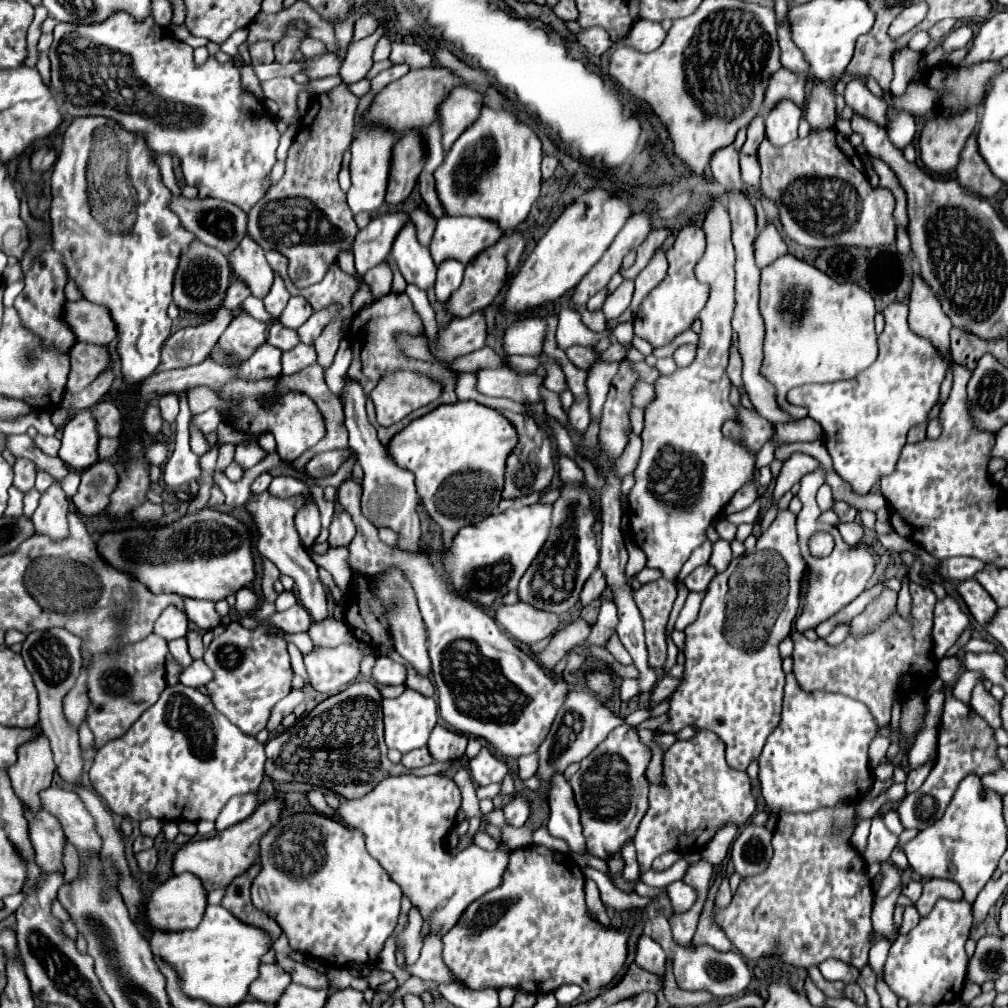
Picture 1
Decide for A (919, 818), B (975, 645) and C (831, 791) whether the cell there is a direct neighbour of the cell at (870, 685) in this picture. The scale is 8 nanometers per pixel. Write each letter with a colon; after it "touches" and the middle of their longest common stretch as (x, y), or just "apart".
A: touches (936, 668)
B: apart
C: touches (839, 693)

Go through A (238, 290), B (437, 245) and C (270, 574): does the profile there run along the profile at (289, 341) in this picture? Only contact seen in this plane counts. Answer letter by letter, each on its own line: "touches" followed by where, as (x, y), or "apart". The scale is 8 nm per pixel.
A: apart
B: apart
C: apart

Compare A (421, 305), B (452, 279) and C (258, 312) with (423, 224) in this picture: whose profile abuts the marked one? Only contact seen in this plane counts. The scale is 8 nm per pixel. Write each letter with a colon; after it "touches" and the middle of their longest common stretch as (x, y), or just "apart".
A: apart
B: apart
C: apart

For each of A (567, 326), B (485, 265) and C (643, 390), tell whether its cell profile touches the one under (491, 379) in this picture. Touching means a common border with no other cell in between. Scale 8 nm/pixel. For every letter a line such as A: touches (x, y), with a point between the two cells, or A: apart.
A: apart
B: apart
C: apart

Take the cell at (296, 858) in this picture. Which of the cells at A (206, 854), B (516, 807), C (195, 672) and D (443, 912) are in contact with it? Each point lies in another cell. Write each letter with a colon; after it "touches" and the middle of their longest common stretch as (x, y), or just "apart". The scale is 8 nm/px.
A: touches (263, 835)
B: apart
C: apart
D: touches (371, 855)

